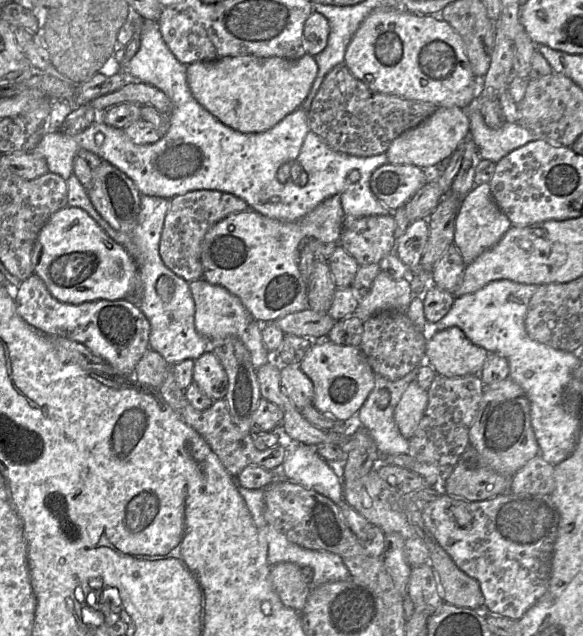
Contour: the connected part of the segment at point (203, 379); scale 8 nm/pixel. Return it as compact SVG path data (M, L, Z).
M210 348L194 360L193 382L213 401L225 397L228 378L219 359Z

